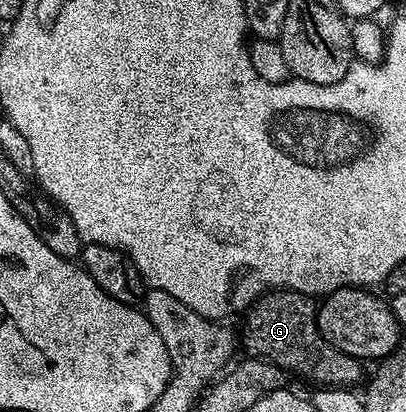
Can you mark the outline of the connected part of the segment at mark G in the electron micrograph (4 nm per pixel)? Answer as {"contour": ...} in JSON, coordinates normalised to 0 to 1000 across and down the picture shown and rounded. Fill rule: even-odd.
{"contour":[[[675,701],[648,714],[640,731],[603,757],[606,796],[591,803],[591,833],[606,840],[603,859],[631,871],[660,871],[717,913],[736,910],[744,920],[766,920],[783,939],[857,939],[879,942],[894,927],[892,891],[884,874],[867,869],[857,857],[808,837],[793,825],[783,796],[783,760],[778,735],[761,716],[744,716],[736,706],[712,701]]]}

